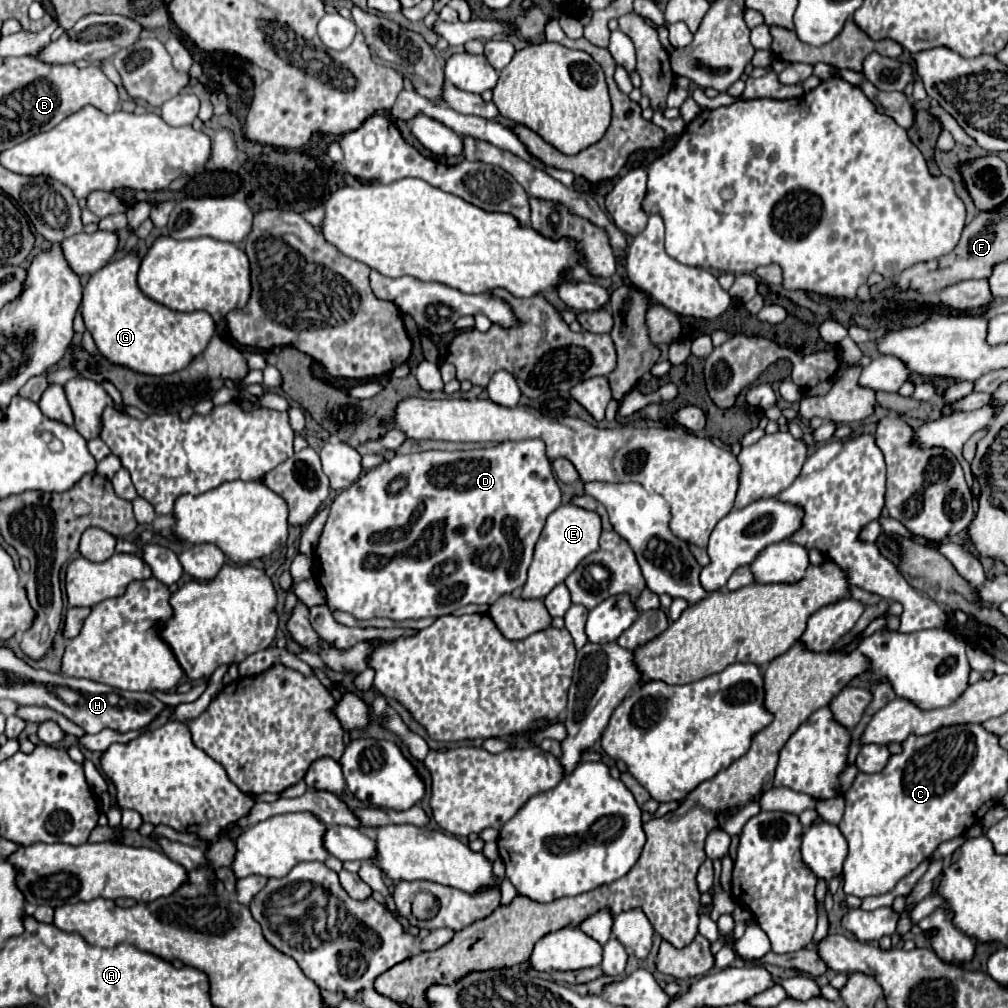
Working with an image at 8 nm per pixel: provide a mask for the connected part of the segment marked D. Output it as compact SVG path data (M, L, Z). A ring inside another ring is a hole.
M524 439L524 441L504 441L490 449L474 449L474 451L424 451L414 455L396 455L388 463L364 473L356 483L348 489L340 491L330 505L330 513L318 545L314 549L314 577L324 587L328 595L328 607L352 613L358 619L372 617L388 617L394 621L404 619L422 619L422 617L438 617L446 613L456 613L460 607L468 603L488 603L492 605L498 597L512 593L526 583L526 571L532 561L534 545L540 537L540 531L546 523L546 517L560 507L560 487L552 475L550 461L544 451L544 443L540 439Z

